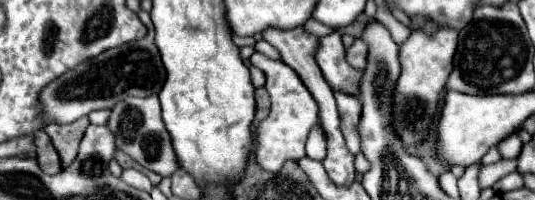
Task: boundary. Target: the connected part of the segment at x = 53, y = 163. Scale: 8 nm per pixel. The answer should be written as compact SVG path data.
M42 129L36 131L36 143L38 143L38 149L36 149L36 151L38 151L38 165L42 167L42 171L46 171L46 173L50 173L50 175L58 173L58 171L62 169L60 155L58 155L58 151L54 149L50 137L48 137Z

